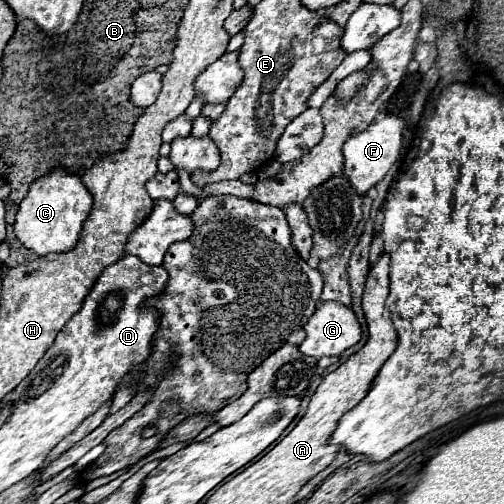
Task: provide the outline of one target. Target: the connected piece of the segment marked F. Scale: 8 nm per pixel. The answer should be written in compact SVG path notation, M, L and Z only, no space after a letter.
M386 115L380 121L374 121L366 131L360 135L352 135L352 139L346 141L344 145L344 177L354 185L354 191L364 195L370 187L374 187L388 169L396 163L402 147L402 129L404 129L404 119L400 115Z

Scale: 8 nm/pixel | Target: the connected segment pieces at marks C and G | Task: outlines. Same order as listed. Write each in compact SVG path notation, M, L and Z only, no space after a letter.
M56 169L30 185L30 191L18 205L14 233L18 241L36 255L66 253L76 245L82 225L90 215L90 209L92 195L82 185L80 177L68 175L64 169Z
M320 303L312 319L304 325L306 339L300 351L320 359L326 355L342 355L362 339L362 327L354 311L342 303Z

